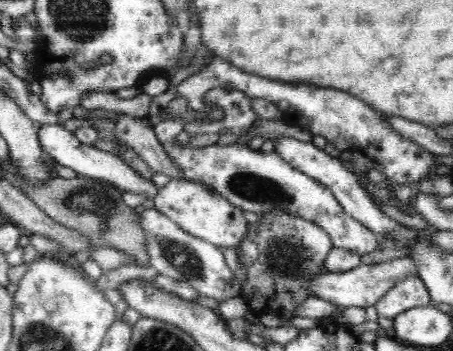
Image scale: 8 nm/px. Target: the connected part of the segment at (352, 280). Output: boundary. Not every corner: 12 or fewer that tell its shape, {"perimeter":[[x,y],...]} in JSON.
{"perimeter":[[409,257],[322,272],[312,296],[343,309],[367,308],[408,276]]}

